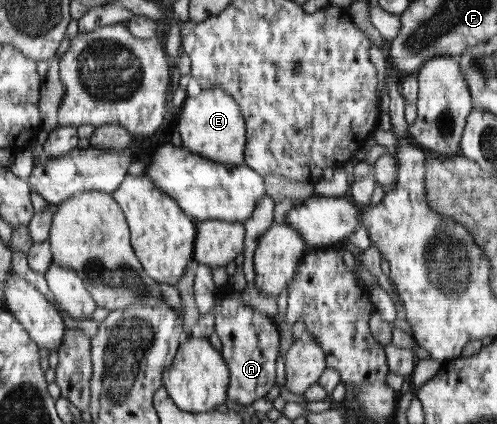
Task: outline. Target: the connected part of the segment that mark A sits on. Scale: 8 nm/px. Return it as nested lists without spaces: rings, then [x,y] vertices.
[[[230,283],[228,287],[218,287],[212,311],[215,316],[216,335],[223,346],[220,353],[231,371],[228,398],[245,406],[260,397],[266,397],[266,393],[274,387],[280,337],[276,325],[266,317],[266,314],[258,315],[256,310],[248,309],[241,292],[234,289]]]

